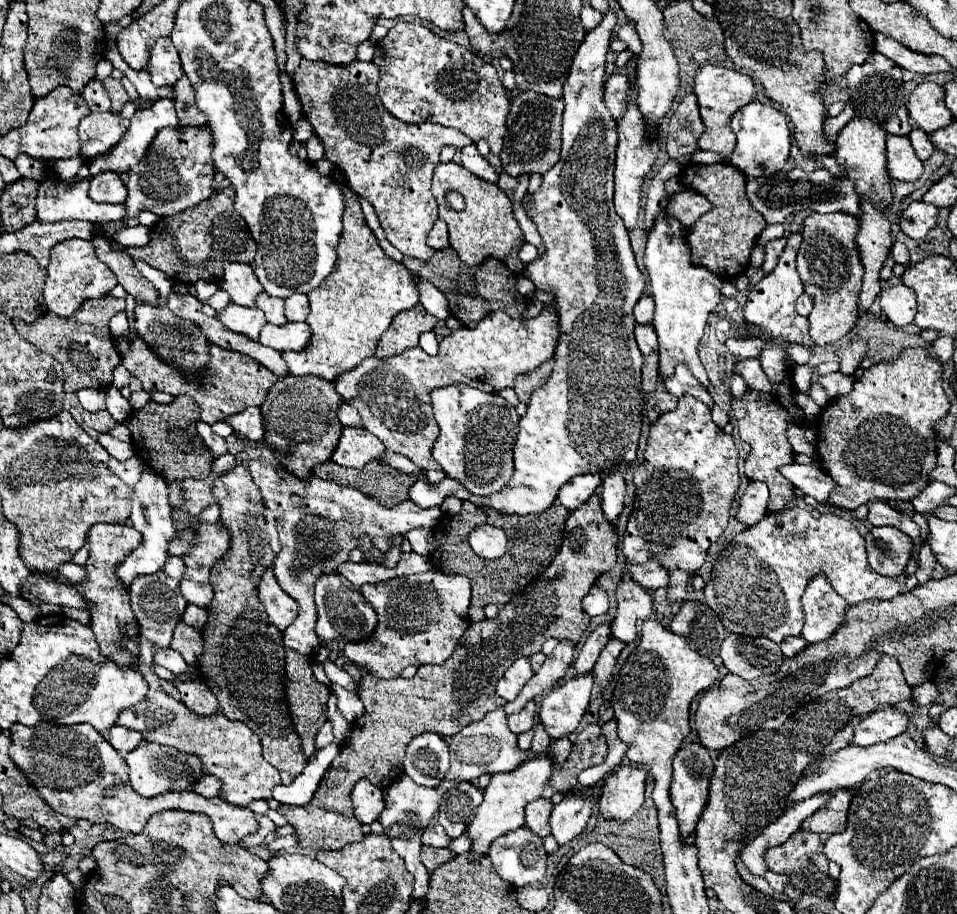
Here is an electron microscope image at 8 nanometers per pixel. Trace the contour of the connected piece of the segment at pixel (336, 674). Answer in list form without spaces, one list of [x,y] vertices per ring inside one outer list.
[[[324,661],[322,665],[324,665],[324,671],[326,671],[326,675],[328,675],[328,679],[330,679],[332,683],[338,683],[338,685],[342,685],[342,687],[348,689],[348,691],[356,691],[352,677],[350,677],[344,669],[336,667],[336,663],[332,663],[332,661]]]

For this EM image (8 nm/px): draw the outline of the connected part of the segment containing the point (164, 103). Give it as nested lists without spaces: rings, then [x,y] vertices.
[[[158,99],[148,109],[138,109],[130,119],[128,133],[124,139],[110,151],[108,157],[98,157],[90,163],[90,173],[102,173],[106,169],[126,175],[130,165],[138,163],[142,153],[146,153],[146,145],[156,137],[158,129],[172,127],[172,121],[178,121],[174,101]]]

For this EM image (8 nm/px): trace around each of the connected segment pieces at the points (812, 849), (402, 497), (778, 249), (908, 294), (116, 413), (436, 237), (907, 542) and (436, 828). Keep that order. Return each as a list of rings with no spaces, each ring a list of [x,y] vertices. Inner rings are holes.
[[[794,833],[790,841],[770,849],[766,853],[766,865],[770,871],[788,875],[790,887],[802,893],[836,893],[836,881],[824,875],[814,863],[812,855],[822,847],[820,837],[816,833]]]
[[[376,459],[362,469],[348,469],[342,465],[334,465],[334,461],[326,461],[314,467],[314,475],[330,479],[342,487],[354,487],[380,501],[384,507],[396,507],[406,501],[408,489],[416,481],[416,477],[382,465]]]
[[[778,237],[778,239],[772,239],[766,243],[766,261],[762,265],[762,271],[766,275],[778,265],[778,259],[780,259],[780,253],[784,251],[784,247],[786,247],[786,237]]]
[[[894,285],[880,291],[880,307],[896,327],[904,327],[914,321],[916,293],[906,285]]]
[[[110,385],[110,389],[106,391],[106,401],[108,401],[108,413],[112,415],[114,421],[128,419],[130,411],[132,411],[130,409],[130,403],[128,403],[128,399],[124,399],[120,395],[120,391],[114,385]]]
[[[438,219],[434,223],[434,227],[432,227],[430,235],[428,235],[428,245],[432,249],[446,249],[450,245],[450,241],[448,241],[448,227],[446,227],[446,223],[442,219]]]
[[[872,527],[866,535],[868,561],[884,577],[898,577],[904,573],[912,557],[912,547],[912,539],[896,527]]]
[[[428,825],[422,831],[422,843],[432,847],[446,847],[450,843],[450,837],[446,837],[442,825]]]

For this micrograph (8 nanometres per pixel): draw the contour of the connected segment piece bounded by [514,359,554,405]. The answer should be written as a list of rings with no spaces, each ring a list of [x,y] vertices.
[[[548,359],[546,363],[542,363],[542,365],[540,365],[538,369],[534,369],[532,373],[518,377],[518,381],[514,383],[514,391],[518,393],[520,403],[528,405],[532,391],[538,389],[538,387],[542,387],[542,385],[546,383],[546,379],[548,379],[550,373],[552,373],[552,367],[554,367],[554,359]]]

